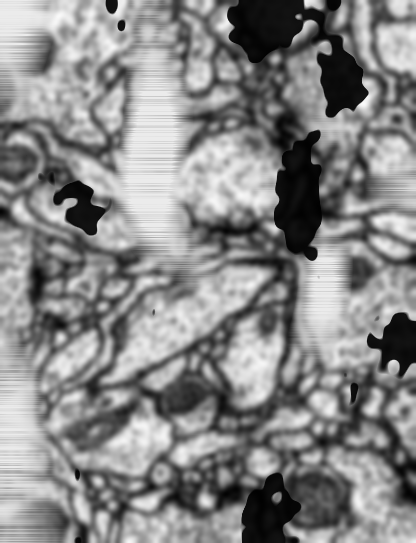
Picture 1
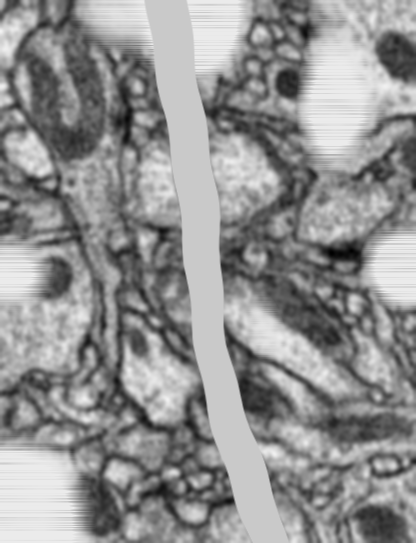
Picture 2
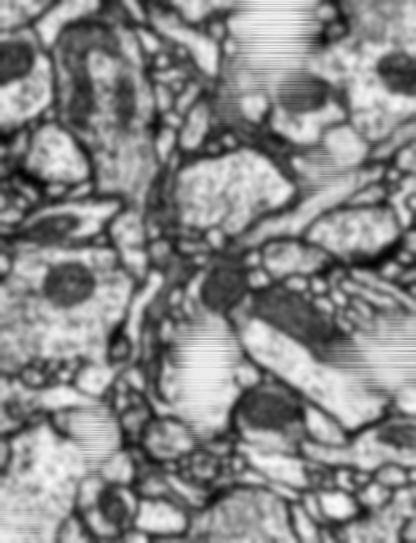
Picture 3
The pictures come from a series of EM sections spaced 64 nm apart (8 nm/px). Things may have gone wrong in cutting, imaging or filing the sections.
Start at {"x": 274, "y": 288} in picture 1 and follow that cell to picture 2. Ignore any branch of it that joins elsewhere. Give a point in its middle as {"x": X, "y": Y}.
{"x": 133, "y": 298}

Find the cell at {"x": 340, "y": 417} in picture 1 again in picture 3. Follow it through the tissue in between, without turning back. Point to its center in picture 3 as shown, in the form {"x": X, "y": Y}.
{"x": 94, "y": 378}

